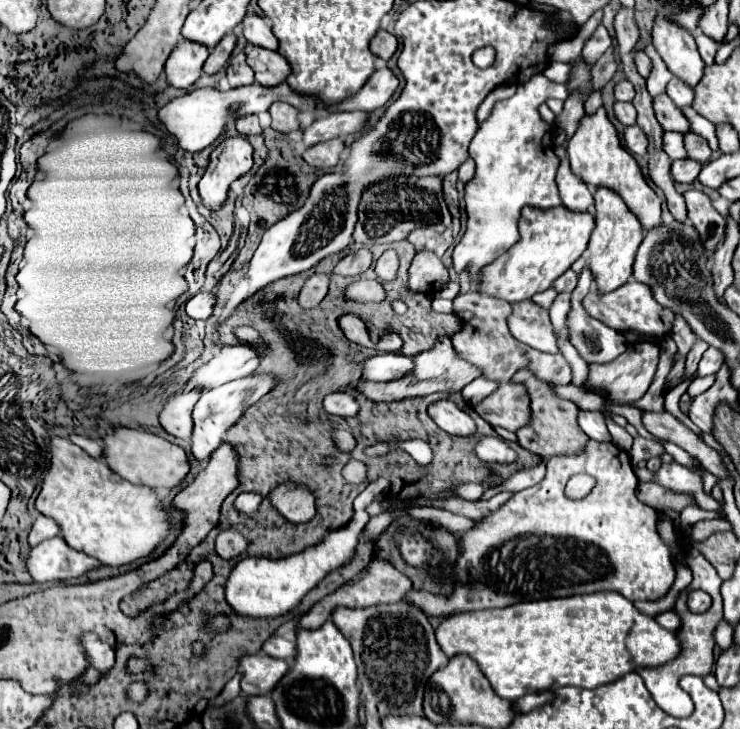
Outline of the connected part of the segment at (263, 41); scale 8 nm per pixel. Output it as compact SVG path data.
M248 13L242 25L244 25L244 37L250 45L272 49L272 51L278 49L278 39L274 37L270 23L266 19L258 17L256 13Z

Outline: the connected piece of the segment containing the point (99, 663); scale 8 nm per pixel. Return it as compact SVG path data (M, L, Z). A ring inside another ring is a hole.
M82 633L80 635L80 645L84 649L84 655L90 663L90 667L94 667L100 673L106 673L112 665L114 665L114 649L100 641L98 635L94 633Z

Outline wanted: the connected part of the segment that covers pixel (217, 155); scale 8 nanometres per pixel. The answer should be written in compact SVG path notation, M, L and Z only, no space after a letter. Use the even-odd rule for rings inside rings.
M228 137L218 143L210 153L210 163L200 179L200 195L210 209L224 205L230 183L250 171L252 167L252 145L244 137Z

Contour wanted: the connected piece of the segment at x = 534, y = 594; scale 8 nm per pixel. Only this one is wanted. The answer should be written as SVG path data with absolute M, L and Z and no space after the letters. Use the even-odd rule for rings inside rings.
M588 441L586 451L578 457L552 457L546 463L546 477L538 485L514 493L496 513L482 519L462 537L462 555L456 563L456 575L462 585L456 585L450 597L412 589L406 599L422 607L428 615L436 617L596 591L618 591L630 601L656 601L666 595L674 583L676 557L680 555L680 561L686 563L686 543L678 545L676 555L672 553L672 547L666 545L658 535L658 511L638 501L636 485L638 479L632 471L628 453L618 449L614 443ZM576 473L588 473L598 481L592 493L580 501L568 499L564 495L566 481Z

